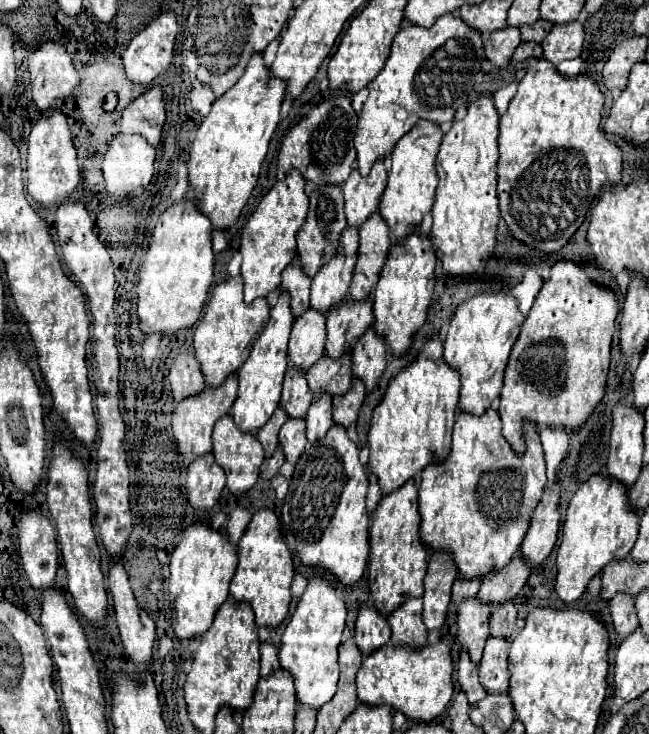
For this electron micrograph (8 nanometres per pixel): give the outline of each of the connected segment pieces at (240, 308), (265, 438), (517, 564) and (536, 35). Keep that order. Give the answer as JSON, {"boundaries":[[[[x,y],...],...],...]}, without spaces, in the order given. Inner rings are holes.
{"boundaries":[[[[230,276],[224,282],[216,284],[204,308],[204,314],[196,324],[194,350],[204,372],[204,380],[210,386],[220,386],[228,374],[236,372],[244,364],[252,344],[256,342],[256,336],[268,322],[270,306],[266,298],[256,298],[252,304],[246,304],[242,298],[242,284],[242,276]]],[[[278,406],[276,412],[272,414],[272,418],[258,430],[256,436],[258,436],[258,440],[262,442],[266,456],[270,456],[270,454],[274,452],[274,448],[276,448],[276,444],[278,444],[278,432],[280,432],[280,428],[282,428],[282,424],[284,424],[286,420],[288,420],[288,416],[286,416],[284,408]]],[[[516,552],[510,564],[506,564],[504,568],[494,568],[484,576],[478,596],[480,600],[490,602],[492,606],[496,606],[500,600],[516,598],[518,592],[528,582],[528,576],[530,576],[530,566],[522,558],[522,554]]],[[[536,20],[536,24],[526,24],[526,26],[522,26],[520,28],[520,32],[522,32],[522,40],[532,40],[532,42],[542,42],[544,40],[544,36],[550,32],[550,28],[552,28],[552,24],[550,22],[546,22],[546,20]]]]}

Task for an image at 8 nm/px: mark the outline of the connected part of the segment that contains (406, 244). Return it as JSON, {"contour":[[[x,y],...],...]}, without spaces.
{"contour":[[[420,226],[404,236],[404,240],[398,244],[394,244],[388,252],[388,258],[386,258],[386,264],[380,272],[380,280],[374,288],[374,328],[378,334],[382,334],[388,342],[388,346],[392,348],[392,352],[396,356],[400,354],[406,354],[408,348],[410,348],[410,340],[412,340],[412,334],[424,324],[426,320],[426,310],[428,306],[432,304],[432,294],[434,294],[434,268],[436,268],[436,254],[434,254],[434,244],[430,240],[430,236],[422,236],[420,232]]]}

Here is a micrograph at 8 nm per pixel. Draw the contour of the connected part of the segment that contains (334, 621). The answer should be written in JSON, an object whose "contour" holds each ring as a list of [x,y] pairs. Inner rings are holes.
{"contour":[[[314,574],[292,614],[280,642],[280,666],[294,674],[296,698],[302,704],[320,708],[326,704],[338,684],[338,646],[346,624],[346,602],[340,590],[322,574]]]}

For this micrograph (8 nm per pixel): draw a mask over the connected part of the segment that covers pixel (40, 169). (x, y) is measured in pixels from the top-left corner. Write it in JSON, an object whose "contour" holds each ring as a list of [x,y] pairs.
{"contour":[[[62,112],[36,122],[28,136],[28,192],[44,208],[58,206],[72,198],[80,182],[80,168],[76,164],[76,150],[70,138],[70,128]]]}

